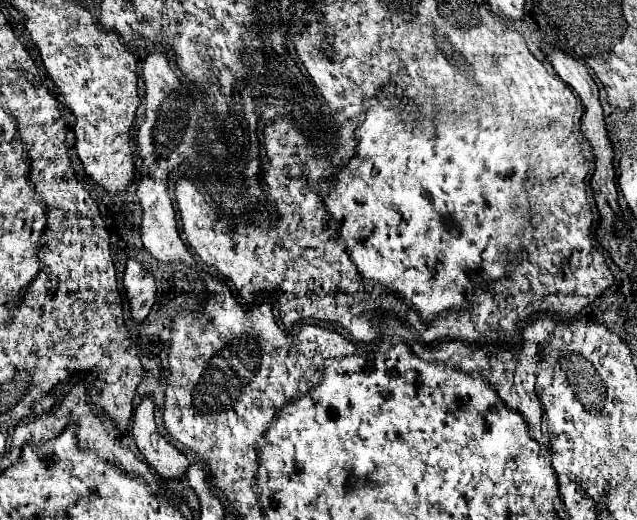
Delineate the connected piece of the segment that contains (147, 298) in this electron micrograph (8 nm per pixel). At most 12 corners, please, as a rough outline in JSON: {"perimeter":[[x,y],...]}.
{"perimeter":[[128,259],[124,289],[132,317],[142,321],[156,303],[156,279]]}

